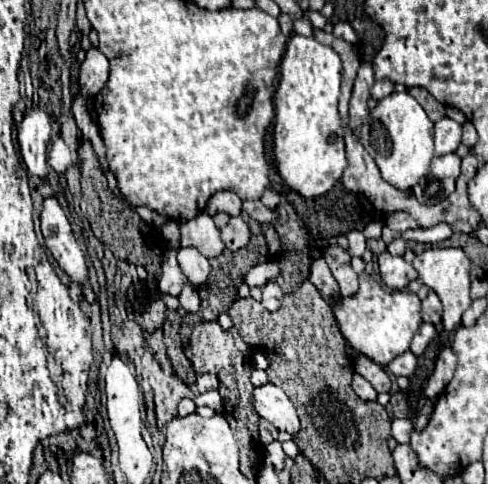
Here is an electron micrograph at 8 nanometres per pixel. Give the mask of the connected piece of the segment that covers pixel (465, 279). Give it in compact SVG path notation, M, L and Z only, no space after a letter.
M428 248L422 254L414 258L414 268L418 272L420 282L424 282L428 288L432 288L442 306L444 306L444 330L450 334L456 326L460 326L460 318L470 306L470 260L460 248Z

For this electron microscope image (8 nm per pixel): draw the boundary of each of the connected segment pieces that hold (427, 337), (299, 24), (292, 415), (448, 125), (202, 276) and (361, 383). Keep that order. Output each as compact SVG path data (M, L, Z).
M422 324L420 330L414 334L414 340L412 340L410 352L416 354L416 356L420 356L420 354L426 350L428 342L434 338L434 334L436 334L436 326L434 326L434 324Z
M304 12L304 16L300 20L294 20L294 32L302 34L302 36L314 36L314 28L308 18L308 12Z
M264 384L254 390L254 410L260 418L272 422L278 430L296 434L300 430L300 420L294 404L284 394L282 388L274 384Z
M448 116L434 122L434 144L436 144L438 156L448 154L448 152L456 152L460 138L462 138L462 126L458 122L450 120Z
M180 248L178 250L178 264L180 264L184 276L194 286L204 284L210 274L210 262L196 248Z
M354 374L352 390L356 392L356 396L358 396L358 398L362 398L362 400L366 400L366 402L376 400L376 390L370 386L370 382L368 382L368 380L364 380L364 378L362 378L362 376L358 376L358 374Z

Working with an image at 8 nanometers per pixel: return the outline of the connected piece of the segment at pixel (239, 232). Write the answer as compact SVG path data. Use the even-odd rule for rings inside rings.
M236 216L236 218L230 218L230 222L220 230L220 236L226 248L236 252L248 244L250 230L248 230L248 224L240 216Z

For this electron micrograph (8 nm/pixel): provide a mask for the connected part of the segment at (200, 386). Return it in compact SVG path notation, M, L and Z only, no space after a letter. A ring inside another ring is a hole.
M204 374L196 378L196 390L206 392L206 390L216 390L218 388L218 378L214 374Z

